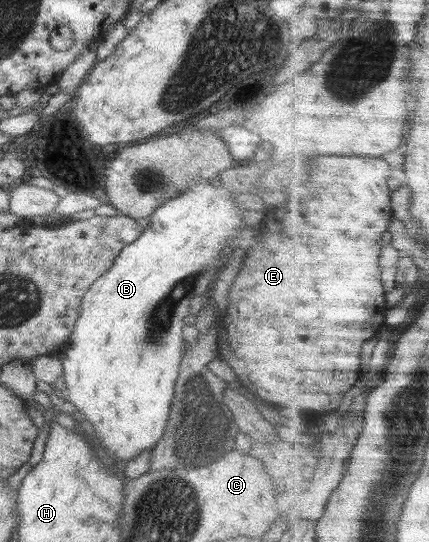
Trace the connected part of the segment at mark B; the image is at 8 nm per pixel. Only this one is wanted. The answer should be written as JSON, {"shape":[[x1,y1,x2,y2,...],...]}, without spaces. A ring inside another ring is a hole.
{"shape":[[217,180,198,182,180,196,156,207,142,235,126,246,114,265,83,296,80,315,64,348,63,368,66,399,96,432,98,444,122,462,130,462,142,450,152,450,165,432,170,404,175,397,178,365,182,361,184,317,188,316,193,296,202,295,224,269,232,238,243,228,246,209,238,206,228,188]]}

